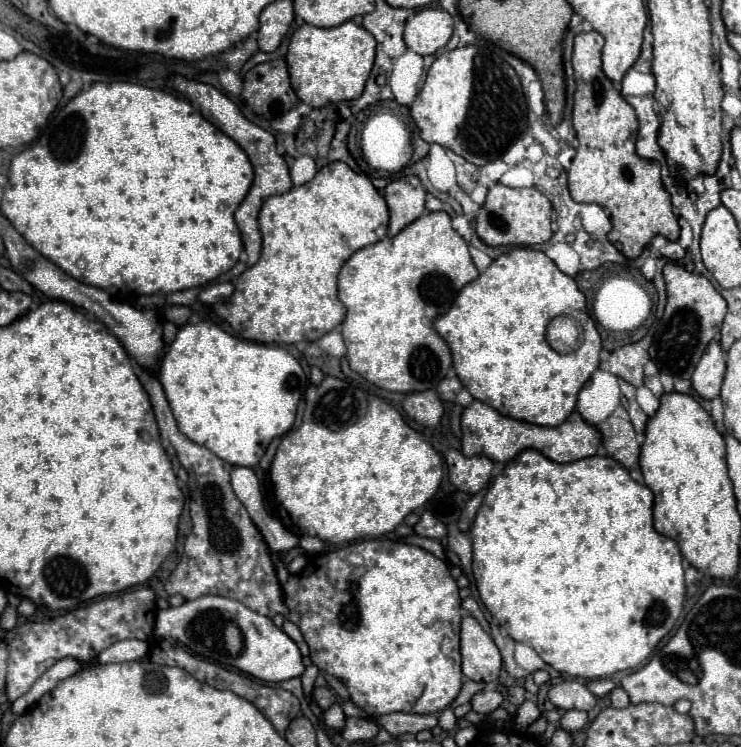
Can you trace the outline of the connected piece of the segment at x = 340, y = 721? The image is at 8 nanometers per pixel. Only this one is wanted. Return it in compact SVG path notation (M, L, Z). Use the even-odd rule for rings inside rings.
M335 703L331 705L327 711L325 711L325 725L333 731L341 731L343 725L345 725L345 715L343 715L343 709Z

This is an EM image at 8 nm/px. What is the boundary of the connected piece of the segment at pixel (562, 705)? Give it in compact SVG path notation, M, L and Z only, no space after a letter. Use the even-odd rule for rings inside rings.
M561 681L557 685L551 685L549 699L559 709L579 709L589 711L595 707L597 697L579 681Z

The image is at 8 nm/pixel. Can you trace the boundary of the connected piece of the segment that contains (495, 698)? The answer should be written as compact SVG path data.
M483 689L479 693L475 693L471 705L477 713L493 713L499 705L503 703L503 695L495 689Z

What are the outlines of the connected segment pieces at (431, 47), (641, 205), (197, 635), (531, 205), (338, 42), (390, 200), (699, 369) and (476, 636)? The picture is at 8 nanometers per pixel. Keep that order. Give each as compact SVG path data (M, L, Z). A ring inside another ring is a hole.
M421 9L405 25L405 45L419 55L433 55L443 49L453 35L453 19L443 9Z
M597 31L579 33L575 37L573 69L577 91L573 105L573 127L577 131L579 147L569 169L569 191L577 203L597 203L611 211L613 229L609 231L609 241L627 259L635 259L655 235L677 241L679 223L673 215L671 195L661 183L661 165L635 153L637 115L611 79L603 73L601 49L603 37Z
M203 595L179 607L157 611L155 635L173 637L211 663L231 665L269 684L299 677L305 671L299 647L283 633L283 629L275 627L269 617L263 617L243 603L221 595Z
M495 183L489 187L489 195L485 205L481 205L475 229L483 243L491 247L499 245L539 245L547 243L553 235L551 231L551 203L549 199L537 191L535 187L529 189L513 189L503 183Z
M353 21L331 29L305 23L293 33L285 59L291 75L291 87L305 105L325 107L337 101L353 101L363 93L365 81L371 73L375 61L375 37Z
M415 175L397 179L385 187L385 201L391 215L389 237L395 237L403 227L425 213L425 195L423 183Z
M711 341L691 377L693 389L705 399L715 399L719 397L723 377L725 377L725 355L721 351L721 343Z
M463 617L460 629L460 653L463 657L463 675L473 681L491 683L501 671L501 653L491 635L471 617Z

